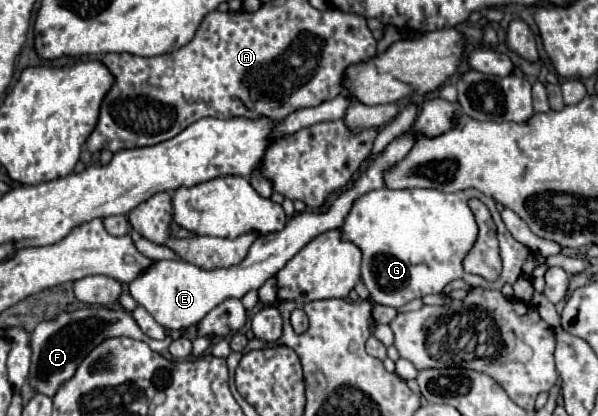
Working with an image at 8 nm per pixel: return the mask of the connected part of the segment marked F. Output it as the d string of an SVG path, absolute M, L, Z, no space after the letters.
M87 306L87 308L77 308L73 312L61 312L53 320L39 322L37 328L29 336L29 348L31 348L31 370L29 370L29 386L35 392L41 392L49 398L55 396L57 388L65 384L67 380L73 378L73 372L79 368L81 360L103 340L107 338L117 338L117 336L129 336L135 340L143 340L151 346L151 350L161 353L169 344L171 338L165 340L153 340L141 332L133 316L123 310L123 308L109 308L109 306Z

